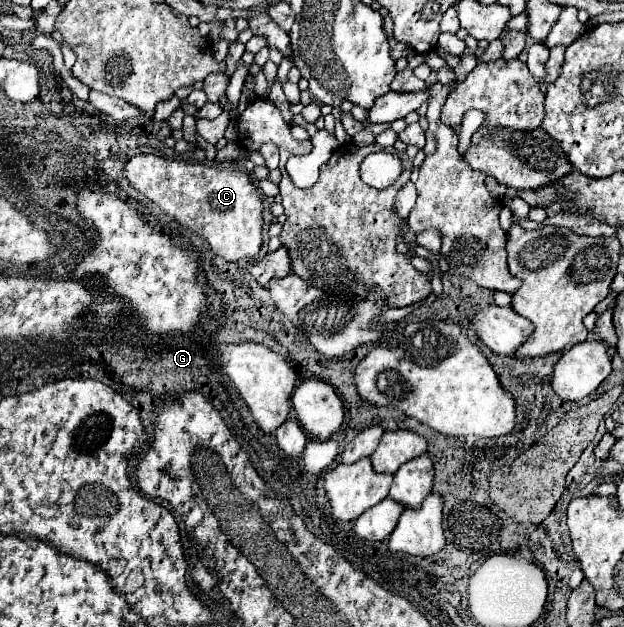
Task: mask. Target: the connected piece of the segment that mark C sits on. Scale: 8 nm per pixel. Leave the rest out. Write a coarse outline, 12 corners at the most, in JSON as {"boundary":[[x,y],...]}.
{"boundary":[[138,154],[130,184],[228,262],[256,258],[248,174]]}

